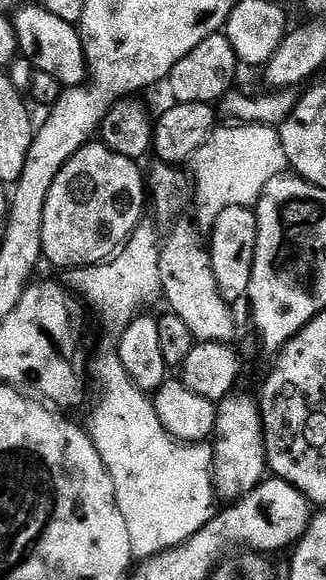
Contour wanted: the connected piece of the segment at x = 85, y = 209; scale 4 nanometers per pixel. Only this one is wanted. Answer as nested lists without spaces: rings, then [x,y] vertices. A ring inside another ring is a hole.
[[[93,140],[83,146],[58,172],[50,188],[50,196],[44,209],[42,224],[43,257],[56,266],[79,268],[98,266],[108,261],[132,237],[136,227],[141,225],[144,214],[144,188],[146,192],[146,174],[140,171],[141,163],[127,158],[104,145],[103,141]]]

